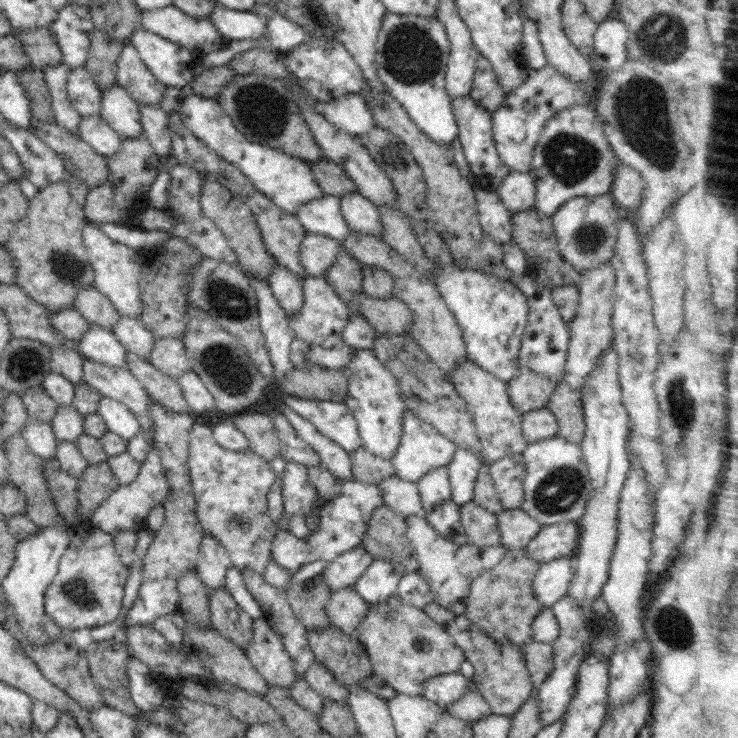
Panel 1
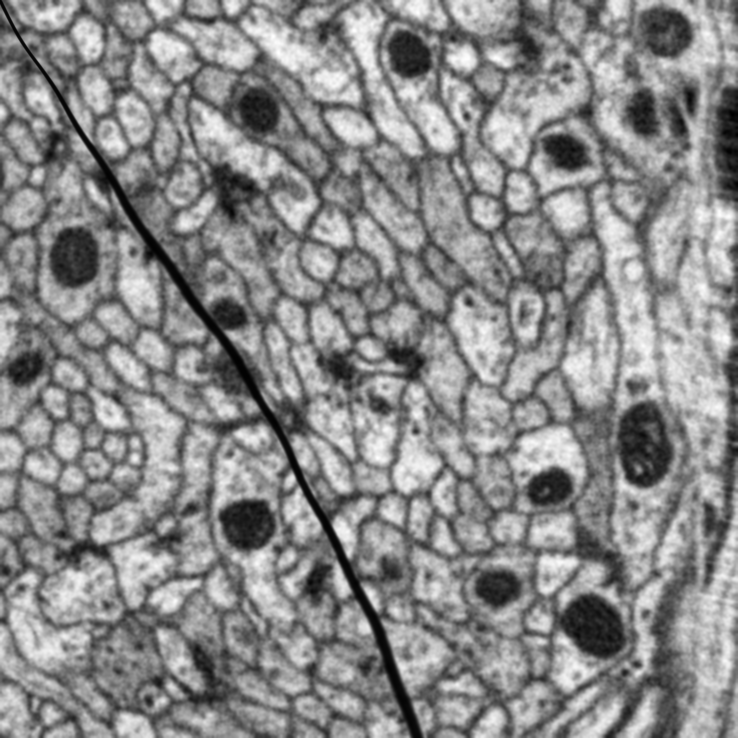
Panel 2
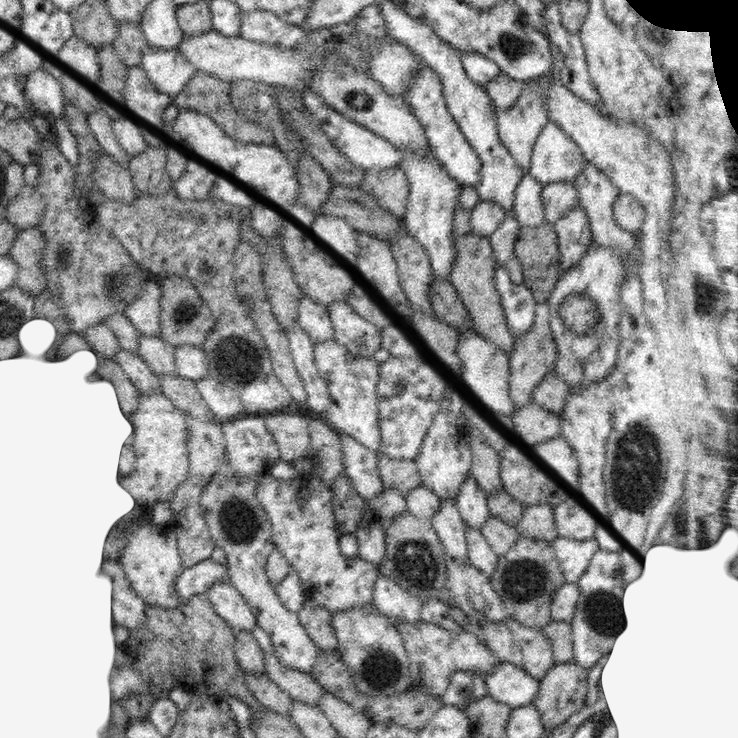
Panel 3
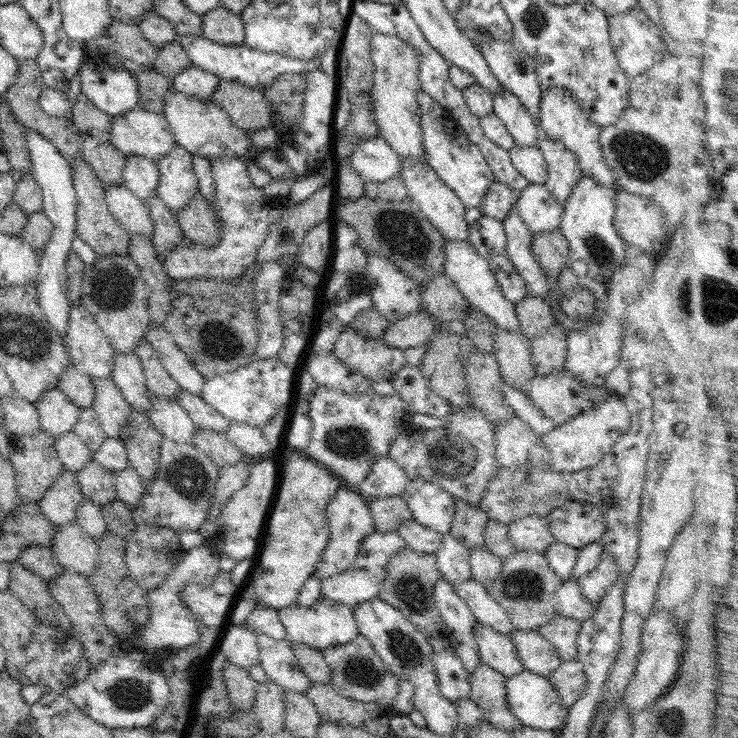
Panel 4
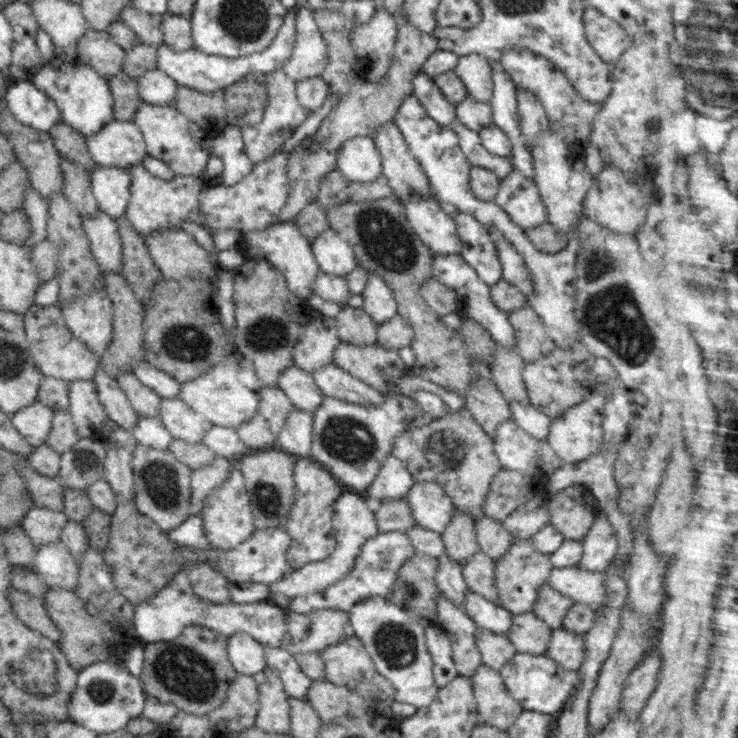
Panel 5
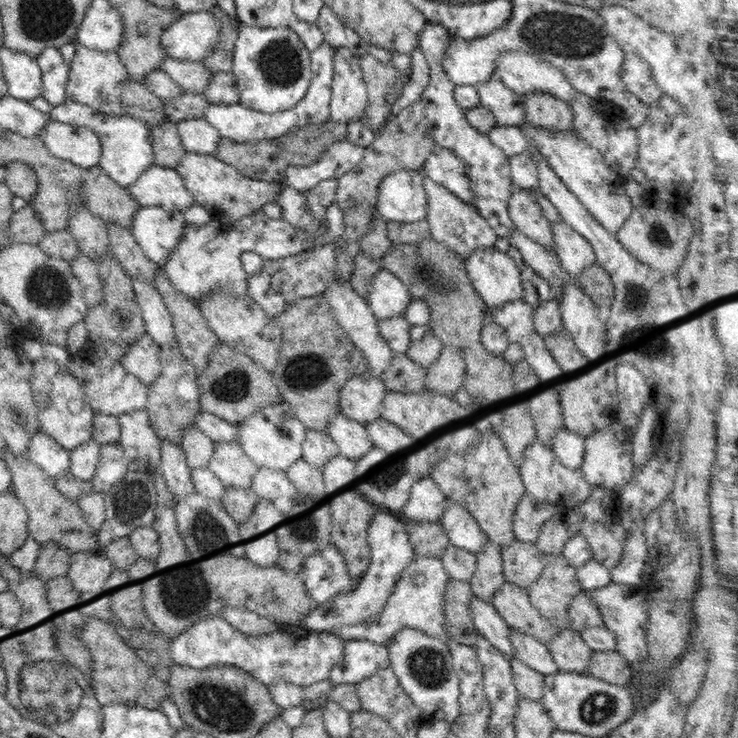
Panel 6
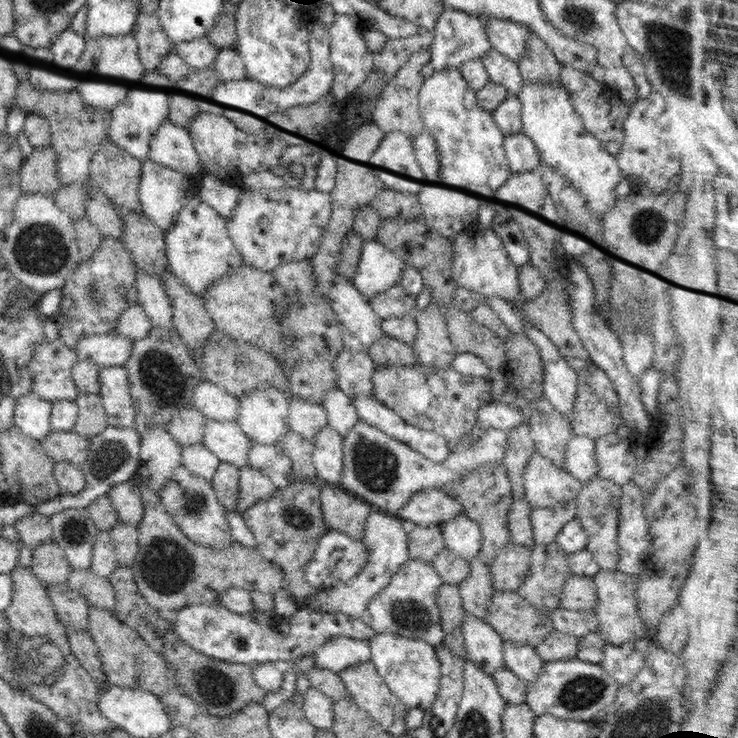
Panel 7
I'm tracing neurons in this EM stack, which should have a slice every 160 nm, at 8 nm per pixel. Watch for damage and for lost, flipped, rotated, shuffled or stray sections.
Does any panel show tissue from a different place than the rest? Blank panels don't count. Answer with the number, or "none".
none

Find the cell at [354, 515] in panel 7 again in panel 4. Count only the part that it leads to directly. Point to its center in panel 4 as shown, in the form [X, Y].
[298, 525]

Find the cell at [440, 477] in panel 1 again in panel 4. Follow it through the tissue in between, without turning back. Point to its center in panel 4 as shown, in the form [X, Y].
[458, 617]

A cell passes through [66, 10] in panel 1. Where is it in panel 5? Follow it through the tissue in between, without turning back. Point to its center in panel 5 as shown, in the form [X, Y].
[83, 99]

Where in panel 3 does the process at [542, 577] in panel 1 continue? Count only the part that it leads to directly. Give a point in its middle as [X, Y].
[574, 557]

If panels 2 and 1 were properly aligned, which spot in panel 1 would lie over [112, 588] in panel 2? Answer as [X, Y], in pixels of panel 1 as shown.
[110, 587]

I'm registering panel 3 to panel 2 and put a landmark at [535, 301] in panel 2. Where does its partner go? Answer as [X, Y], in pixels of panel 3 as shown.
[529, 312]

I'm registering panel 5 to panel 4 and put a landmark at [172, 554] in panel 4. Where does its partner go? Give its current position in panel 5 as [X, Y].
[143, 550]

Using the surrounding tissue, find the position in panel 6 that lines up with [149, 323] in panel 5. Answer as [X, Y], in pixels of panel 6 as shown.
[191, 359]

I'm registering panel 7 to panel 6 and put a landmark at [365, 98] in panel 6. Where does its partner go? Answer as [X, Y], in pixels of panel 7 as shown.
[369, 68]

